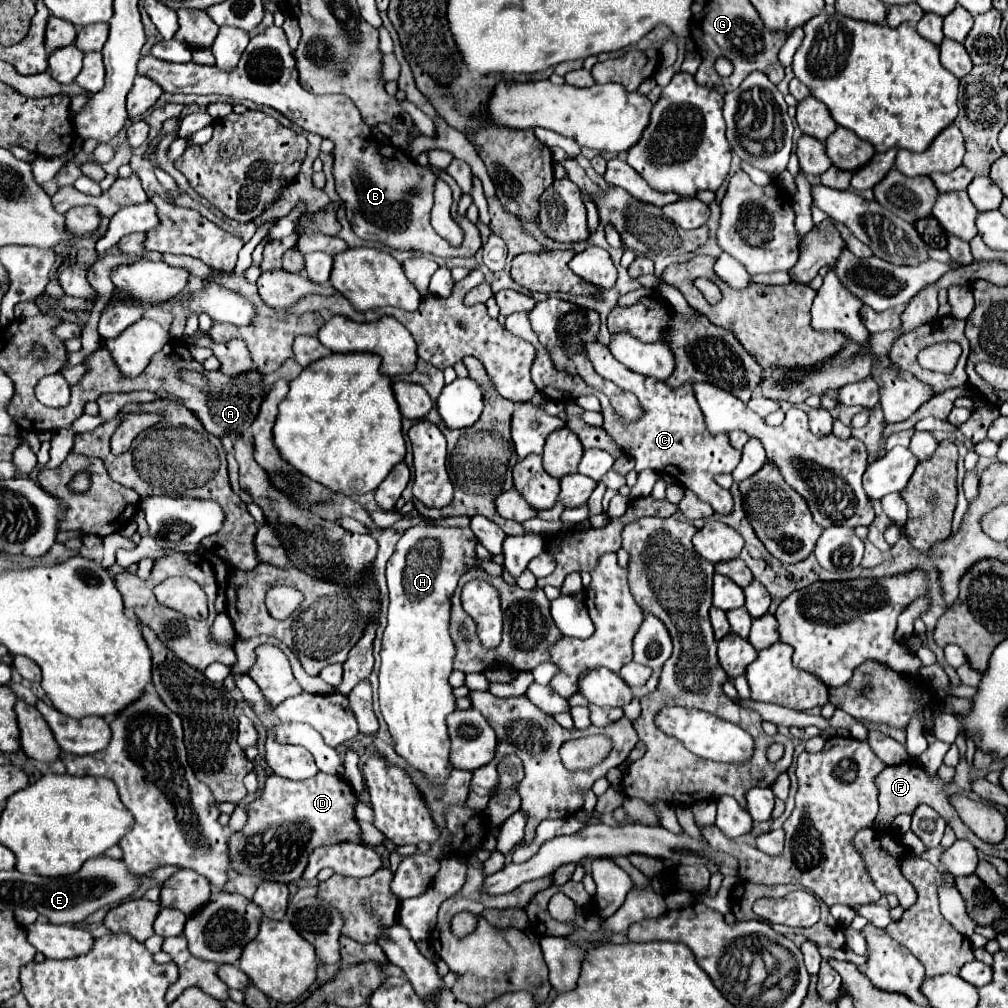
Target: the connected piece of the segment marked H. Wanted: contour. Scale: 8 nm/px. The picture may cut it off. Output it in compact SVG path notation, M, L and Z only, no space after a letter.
M424 523L402 535L386 567L390 607L380 651L380 711L388 723L394 751L434 785L446 783L450 775L450 739L446 717L456 709L456 699L452 695L452 687L448 685L456 654L448 635L450 597L458 579L476 559L474 545L476 537L470 527L450 529Z

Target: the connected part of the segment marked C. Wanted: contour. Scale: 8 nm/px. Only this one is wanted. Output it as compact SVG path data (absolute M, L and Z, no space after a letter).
M586 343L582 353L588 357L592 367L604 379L618 383L624 391L634 393L642 407L644 415L630 425L620 423L614 411L602 411L602 429L618 443L618 447L634 459L636 471L652 469L656 473L666 473L676 479L682 487L690 487L702 501L708 501L716 513L730 513L732 511L732 495L728 489L720 489L714 483L714 475L718 473L732 473L738 465L740 451L730 445L726 433L710 433L706 431L706 423L702 419L702 411L698 401L694 399L692 383L684 383L682 387L668 387L658 379L646 379L646 375L638 375L622 365L610 349L602 343Z

